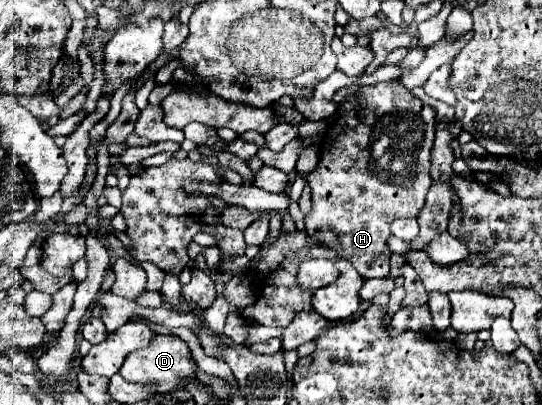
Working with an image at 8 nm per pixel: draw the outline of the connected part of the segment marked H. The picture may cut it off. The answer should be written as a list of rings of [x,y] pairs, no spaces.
[[[378,82],[372,86],[364,86],[360,88],[356,94],[346,96],[342,100],[342,106],[338,110],[336,120],[326,128],[324,136],[322,136],[322,144],[320,144],[320,162],[318,166],[308,174],[308,184],[312,188],[312,210],[304,216],[306,222],[306,232],[310,238],[318,240],[322,246],[334,250],[338,254],[338,258],[346,258],[348,262],[352,262],[354,268],[358,268],[358,273],[364,279],[384,278],[388,276],[390,270],[390,252],[386,248],[386,240],[390,236],[390,224],[396,218],[416,218],[418,212],[422,210],[424,202],[426,202],[426,194],[428,188],[432,184],[430,178],[430,152],[434,146],[434,126],[436,126],[436,110],[428,104],[424,104],[420,98],[416,98],[412,94],[412,90],[404,88],[404,84],[400,82]]]

